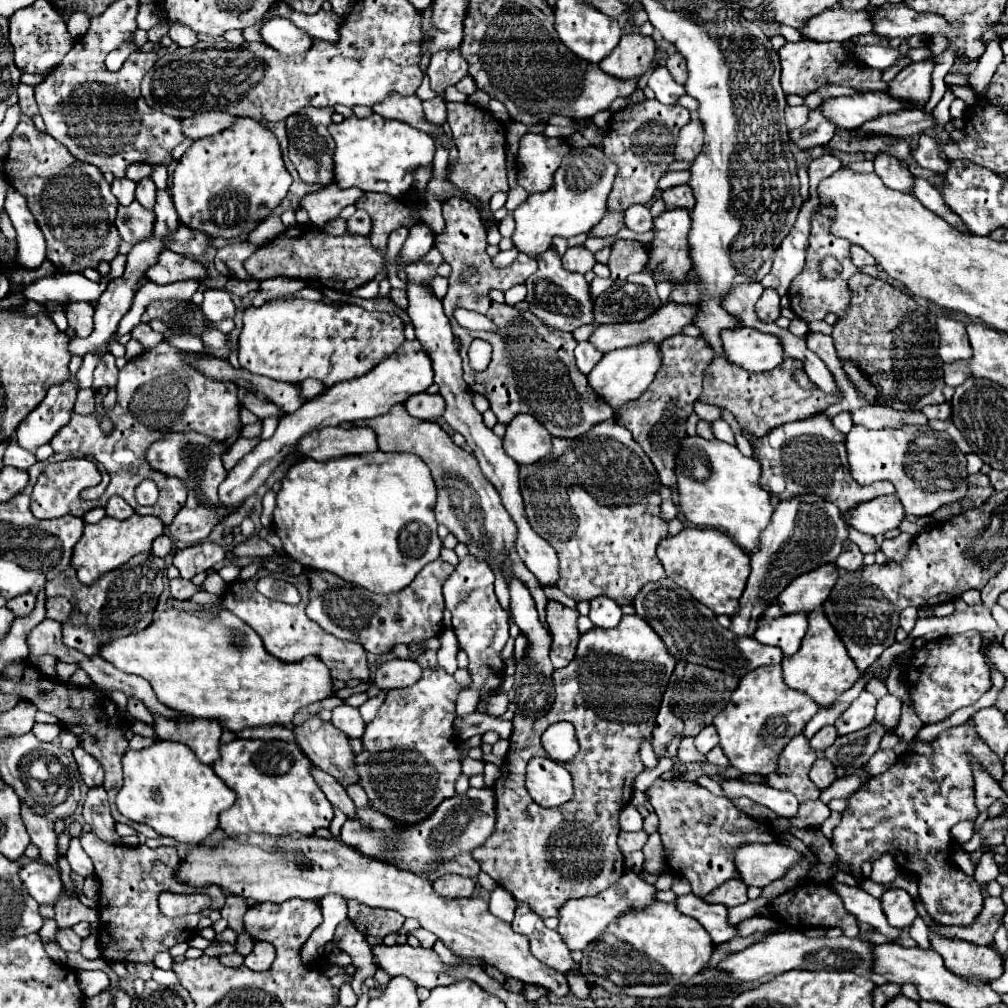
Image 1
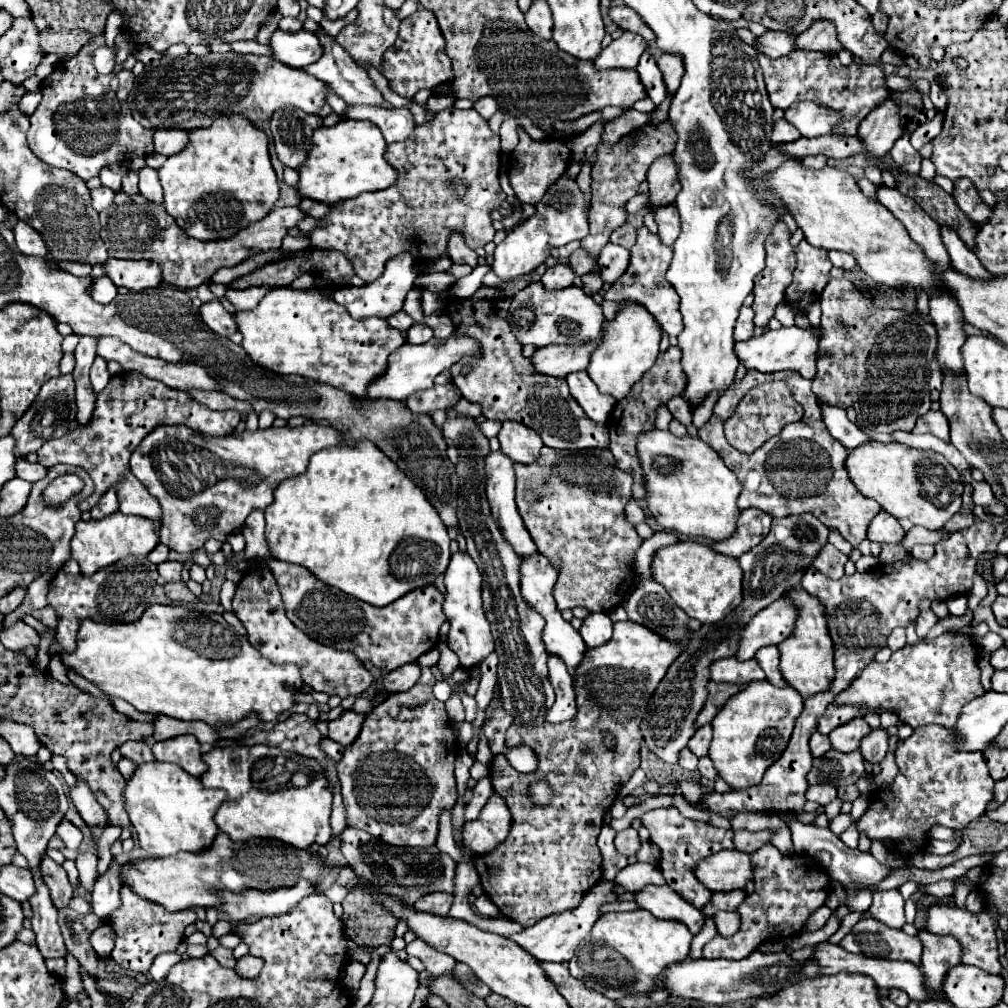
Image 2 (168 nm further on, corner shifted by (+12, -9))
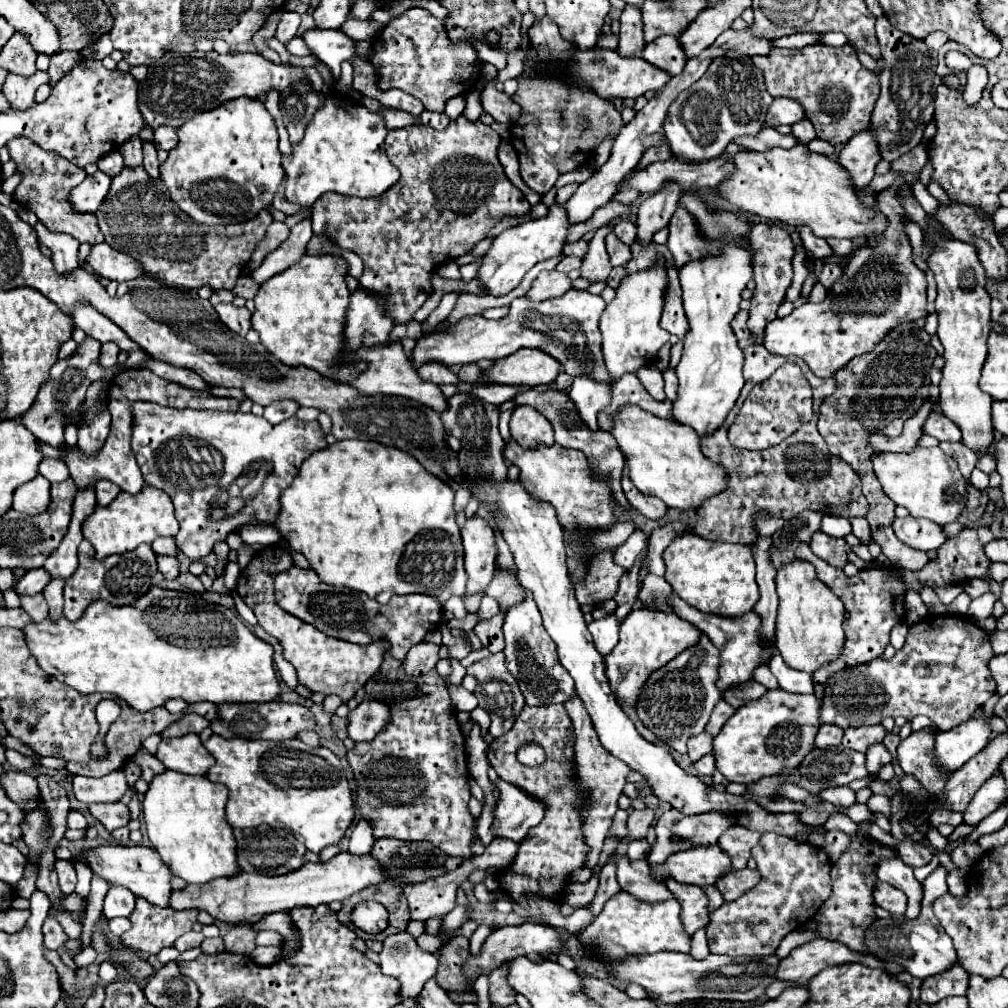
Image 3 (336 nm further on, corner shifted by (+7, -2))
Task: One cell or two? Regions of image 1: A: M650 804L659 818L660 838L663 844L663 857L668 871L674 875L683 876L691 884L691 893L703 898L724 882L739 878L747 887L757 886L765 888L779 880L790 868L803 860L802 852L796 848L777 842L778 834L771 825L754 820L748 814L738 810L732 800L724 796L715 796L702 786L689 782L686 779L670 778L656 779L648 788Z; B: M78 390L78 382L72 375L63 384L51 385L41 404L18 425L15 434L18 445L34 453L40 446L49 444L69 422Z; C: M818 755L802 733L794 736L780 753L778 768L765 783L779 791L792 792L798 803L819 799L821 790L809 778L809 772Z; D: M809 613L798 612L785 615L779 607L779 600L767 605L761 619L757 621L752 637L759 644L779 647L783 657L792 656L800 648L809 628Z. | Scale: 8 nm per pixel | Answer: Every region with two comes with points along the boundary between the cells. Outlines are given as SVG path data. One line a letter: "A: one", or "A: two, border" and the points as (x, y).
A: two, border (775, 841), (748, 842), (739, 847), (734, 852), (734, 867), (739, 877)
B: one
C: one
D: one

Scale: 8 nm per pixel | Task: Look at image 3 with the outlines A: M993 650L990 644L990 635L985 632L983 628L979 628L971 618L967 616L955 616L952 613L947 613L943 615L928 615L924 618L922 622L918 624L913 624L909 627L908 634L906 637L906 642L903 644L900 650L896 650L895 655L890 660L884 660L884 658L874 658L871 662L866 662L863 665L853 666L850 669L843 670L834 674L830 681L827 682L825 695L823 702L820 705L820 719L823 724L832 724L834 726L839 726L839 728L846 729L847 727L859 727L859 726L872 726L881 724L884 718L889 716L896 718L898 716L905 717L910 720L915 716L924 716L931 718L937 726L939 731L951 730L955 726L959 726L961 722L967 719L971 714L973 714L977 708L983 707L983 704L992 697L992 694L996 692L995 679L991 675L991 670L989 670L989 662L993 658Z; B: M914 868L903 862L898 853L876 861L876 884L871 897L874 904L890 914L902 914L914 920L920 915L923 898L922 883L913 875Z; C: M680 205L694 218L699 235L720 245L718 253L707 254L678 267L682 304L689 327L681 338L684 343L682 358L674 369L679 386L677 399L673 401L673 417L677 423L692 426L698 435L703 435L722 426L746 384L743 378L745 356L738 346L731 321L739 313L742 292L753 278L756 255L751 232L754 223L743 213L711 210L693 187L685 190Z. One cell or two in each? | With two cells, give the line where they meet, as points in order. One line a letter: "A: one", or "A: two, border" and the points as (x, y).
A: one
B: two, border (876, 881), (894, 885), (903, 892), (907, 898), (904, 915)
C: one

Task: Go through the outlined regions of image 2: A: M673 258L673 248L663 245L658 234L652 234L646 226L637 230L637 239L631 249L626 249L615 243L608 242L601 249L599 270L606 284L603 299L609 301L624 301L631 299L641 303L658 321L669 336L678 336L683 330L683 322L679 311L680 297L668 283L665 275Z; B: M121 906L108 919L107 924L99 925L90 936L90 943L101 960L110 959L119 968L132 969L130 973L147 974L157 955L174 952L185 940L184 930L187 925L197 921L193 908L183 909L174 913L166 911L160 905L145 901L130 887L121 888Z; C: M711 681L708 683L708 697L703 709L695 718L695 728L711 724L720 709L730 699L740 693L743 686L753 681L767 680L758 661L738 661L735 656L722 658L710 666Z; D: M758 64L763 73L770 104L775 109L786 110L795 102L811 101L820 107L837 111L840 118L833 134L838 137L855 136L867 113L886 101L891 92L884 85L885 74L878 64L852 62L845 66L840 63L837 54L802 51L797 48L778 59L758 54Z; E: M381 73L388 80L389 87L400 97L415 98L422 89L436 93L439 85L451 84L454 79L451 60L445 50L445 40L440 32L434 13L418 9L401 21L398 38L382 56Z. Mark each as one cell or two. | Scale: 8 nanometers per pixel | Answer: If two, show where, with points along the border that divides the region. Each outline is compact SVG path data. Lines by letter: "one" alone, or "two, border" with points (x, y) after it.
A: two, border (629, 249), (629, 260), (625, 270), (616, 280), (606, 285)
B: two, border (108, 923), (114, 932), (114, 944), (108, 956), (109, 958)
C: two, border (711, 680), (727, 683), (742, 686)
D: one
E: one

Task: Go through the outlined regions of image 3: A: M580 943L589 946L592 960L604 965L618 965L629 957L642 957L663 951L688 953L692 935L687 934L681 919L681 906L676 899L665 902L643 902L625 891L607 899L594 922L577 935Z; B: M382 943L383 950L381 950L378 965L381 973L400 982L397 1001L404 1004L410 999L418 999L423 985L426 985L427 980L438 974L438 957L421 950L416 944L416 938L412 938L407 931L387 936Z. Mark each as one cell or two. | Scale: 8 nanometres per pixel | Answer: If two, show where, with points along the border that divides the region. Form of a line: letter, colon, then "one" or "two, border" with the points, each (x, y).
A: one
B: one

